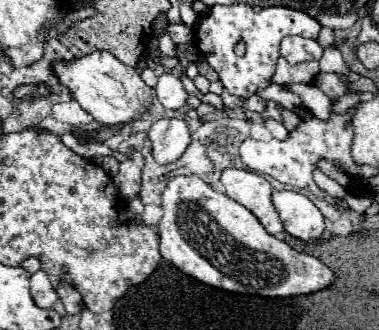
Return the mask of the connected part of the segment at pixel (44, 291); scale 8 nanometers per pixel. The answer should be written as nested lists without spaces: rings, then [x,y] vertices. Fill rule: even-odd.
[[[39,270],[31,276],[31,298],[43,310],[53,308],[55,302],[59,300],[57,292],[53,290],[53,286],[51,286],[51,282],[43,270]]]

